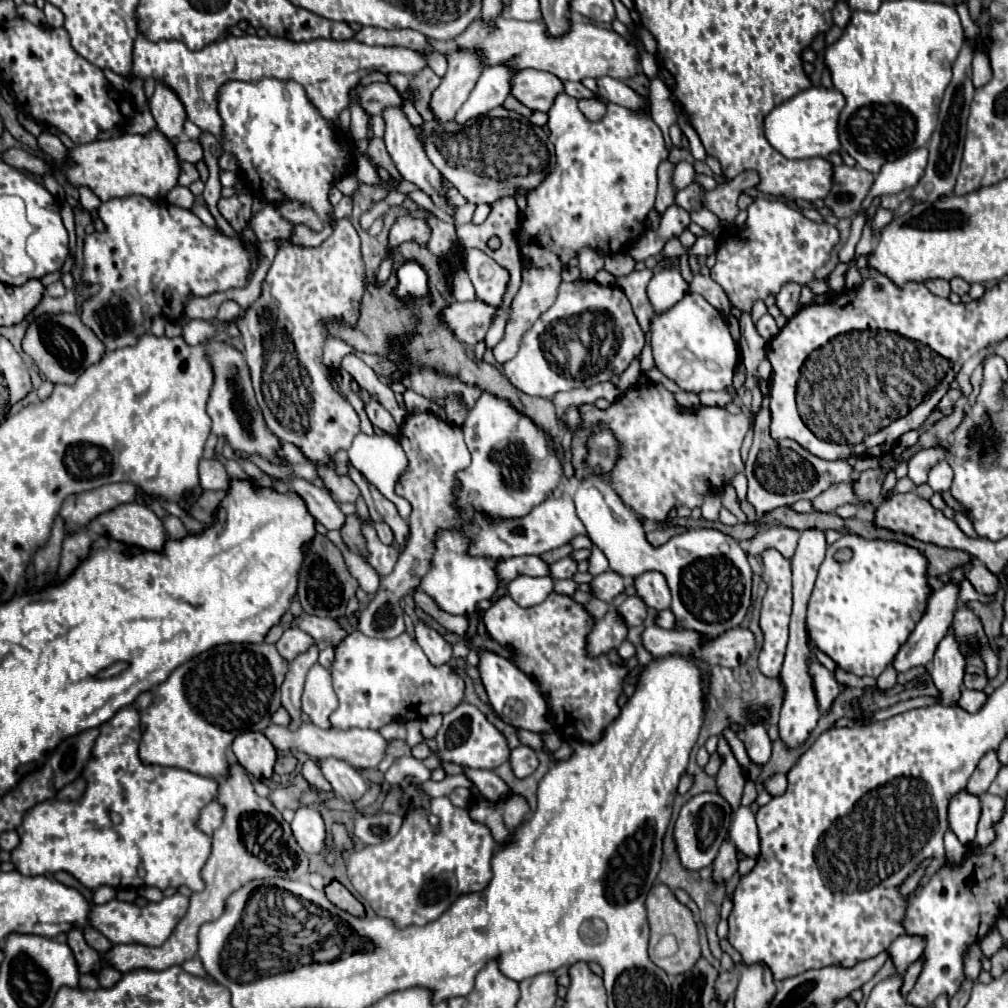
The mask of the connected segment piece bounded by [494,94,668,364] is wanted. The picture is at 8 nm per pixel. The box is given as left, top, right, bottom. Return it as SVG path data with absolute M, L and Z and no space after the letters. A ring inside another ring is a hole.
M558 94L558 98L554 98L554 106L550 106L548 110L548 128L550 142L556 148L556 166L534 190L528 190L526 210L522 210L520 214L518 242L524 260L522 286L512 300L504 338L494 348L494 358L498 364L514 358L526 330L538 320L542 312L546 312L554 304L558 286L562 282L562 270L572 258L578 256L580 250L592 248L602 254L628 252L630 246L644 234L644 220L654 208L656 200L656 168L662 160L668 158L668 148L656 122L648 114L618 104L608 104L608 112L604 114L604 118L598 122L590 122L578 110L576 98Z

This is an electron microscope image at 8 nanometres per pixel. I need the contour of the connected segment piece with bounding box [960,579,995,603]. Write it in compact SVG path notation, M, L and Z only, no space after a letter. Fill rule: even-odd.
M966 579L960 585L960 601L965 603L968 601L978 600L983 603L992 602L995 599L995 595L980 595L976 592L974 587L970 584L969 580Z

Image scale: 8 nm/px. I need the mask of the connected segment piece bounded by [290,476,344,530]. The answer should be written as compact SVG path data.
M292 476L290 478L290 490L294 490L294 494L298 494L304 502L306 502L306 510L310 512L310 516L324 524L328 530L340 530L344 524L344 514L340 512L338 504L330 498L330 494L324 488L318 488L316 484Z

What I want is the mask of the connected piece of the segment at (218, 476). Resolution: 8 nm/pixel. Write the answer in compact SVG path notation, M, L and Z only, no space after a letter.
M218 460L200 462L200 486L204 490L228 490L234 478L228 474L226 466Z

